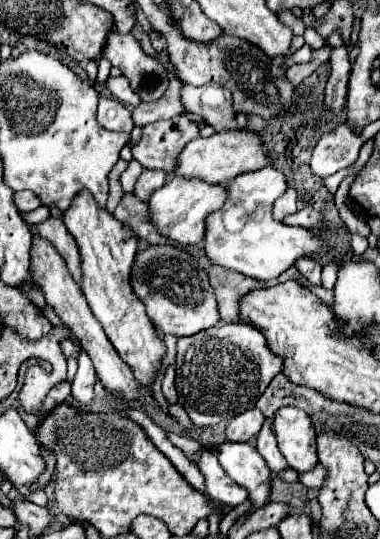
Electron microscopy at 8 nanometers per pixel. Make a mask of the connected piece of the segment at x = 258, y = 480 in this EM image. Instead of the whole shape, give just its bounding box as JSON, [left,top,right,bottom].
[213,442,271,510]

